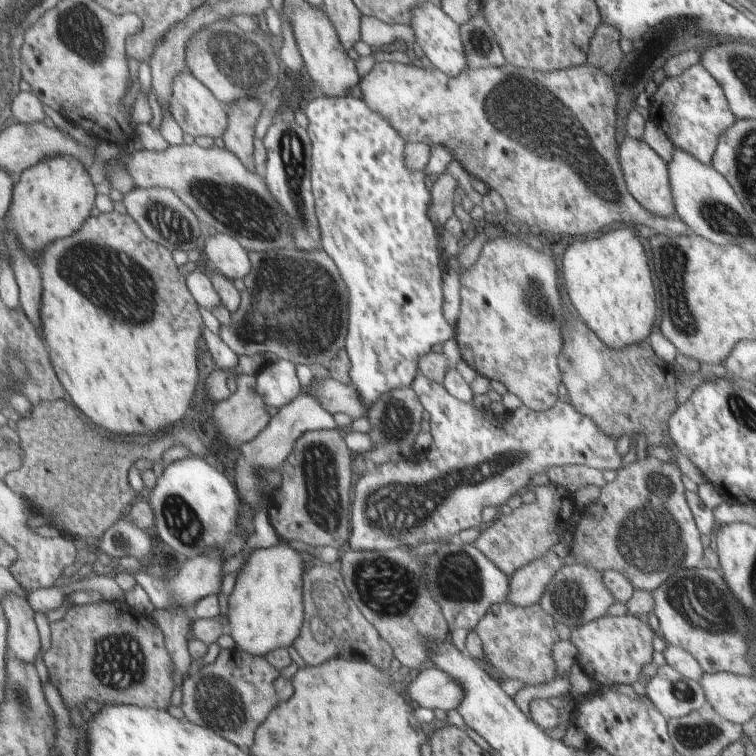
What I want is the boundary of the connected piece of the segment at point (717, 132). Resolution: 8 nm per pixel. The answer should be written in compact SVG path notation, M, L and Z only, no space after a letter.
M700 64L690 66L678 75L665 76L650 101L649 122L658 125L667 135L673 149L687 151L706 165L715 156L719 138L737 121L719 80Z

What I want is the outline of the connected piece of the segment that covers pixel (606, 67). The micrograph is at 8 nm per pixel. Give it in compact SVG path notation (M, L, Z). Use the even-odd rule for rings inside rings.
M599 24L595 36L591 38L591 49L587 54L587 64L610 74L621 64L619 33L613 27Z

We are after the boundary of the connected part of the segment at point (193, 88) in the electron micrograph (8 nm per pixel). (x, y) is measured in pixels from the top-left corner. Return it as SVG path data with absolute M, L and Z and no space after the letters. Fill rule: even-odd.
M188 70L177 73L171 85L168 106L183 134L190 134L194 138L197 136L209 136L212 139L221 137L228 125L226 107L209 92L209 89Z

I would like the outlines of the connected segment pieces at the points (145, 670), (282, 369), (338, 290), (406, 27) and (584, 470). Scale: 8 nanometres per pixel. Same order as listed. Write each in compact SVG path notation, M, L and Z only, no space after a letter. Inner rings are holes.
M99 601L98 603L85 603L84 605L68 607L64 613L63 618L49 622L51 626L51 638L49 638L49 646L44 648L42 659L46 666L48 680L56 684L65 699L65 702L70 706L72 715L76 720L76 727L80 730L80 734L85 729L83 720L78 715L79 710L81 714L85 714L87 710L93 710L93 706L103 706L105 703L112 705L139 705L140 707L151 707L154 709L164 709L169 706L171 700L171 690L173 690L172 671L174 664L172 658L164 645L164 638L161 629L156 625L156 621L152 617L148 617L143 613L135 613L133 607L127 606L126 603L119 603L115 601Z
M277 358L267 362L257 372L257 394L264 399L264 405L278 410L288 405L300 392L291 361Z
M293 246L275 249L272 251L251 252L251 250L249 250L247 252L249 252L249 260L252 262L252 269L242 278L242 281L245 283L245 288L249 290L249 294L251 294L251 305L249 305L249 300L245 300L245 302L239 306L239 310L245 310L243 314L246 314L246 316L243 316L243 314L241 314L241 316L237 316L239 312L235 312L235 316L231 318L231 322L229 322L227 326L220 325L218 337L223 344L225 344L232 353L235 353L236 356L251 356L251 354L257 354L257 352L262 352L264 354L265 345L263 345L262 342L265 342L265 339L270 341L275 340L275 342L283 344L293 355L299 354L299 356L316 356L316 358L319 358L320 363L324 365L328 365L333 362L337 358L338 352L340 350L344 351L348 322L348 288L346 287L344 280L340 277L335 263L326 255L325 251L319 251L315 248L309 250L309 252L299 252L299 249L295 249Z
M365 15L360 18L360 40L372 51L377 51L381 46L387 46L401 39L405 43L414 42L415 36L409 24L385 24L378 18Z
M577 465L557 467L555 470L550 470L549 474L546 471L545 475L553 484L565 488L569 494L585 486L602 487L606 483L598 470Z

